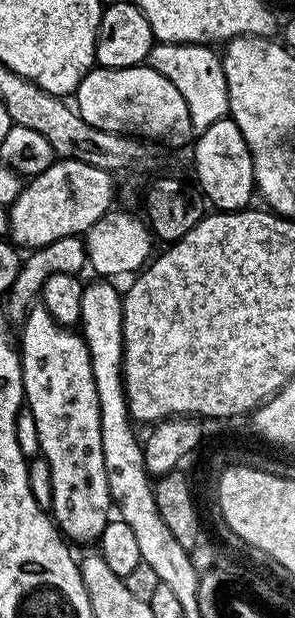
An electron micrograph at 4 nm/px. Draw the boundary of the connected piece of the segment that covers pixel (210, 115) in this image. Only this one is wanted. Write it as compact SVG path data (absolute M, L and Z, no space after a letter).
M157 42L150 49L146 63L168 77L184 96L195 132L202 132L214 122L223 120L230 110L227 76L221 56L211 46Z

